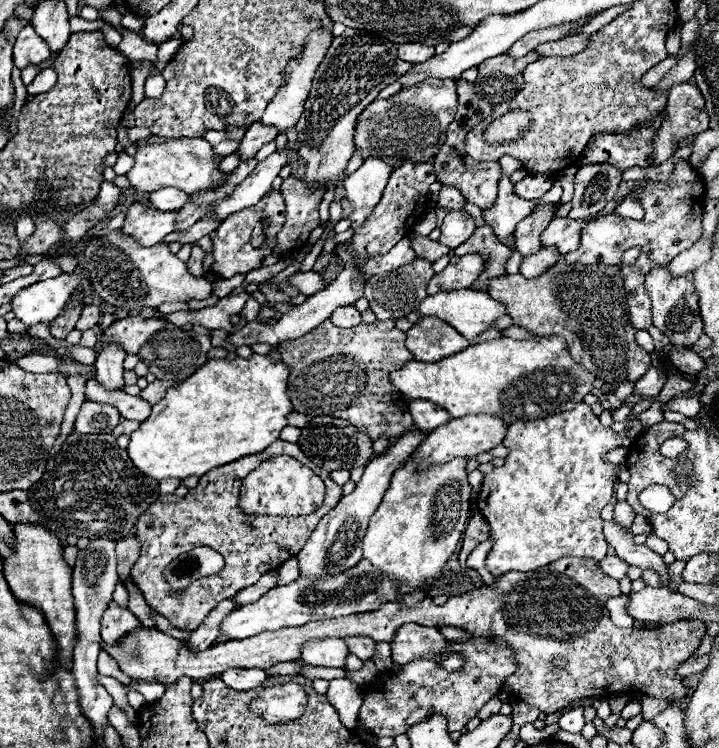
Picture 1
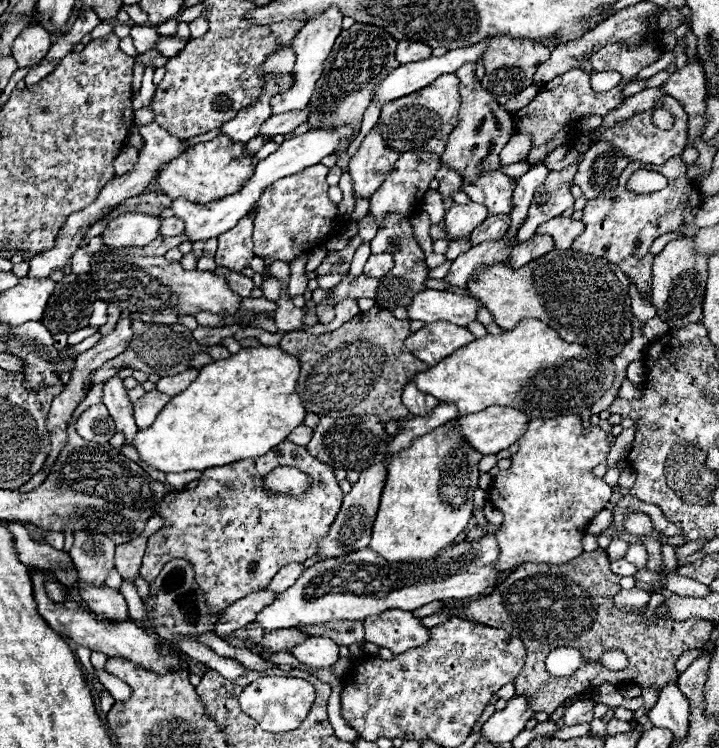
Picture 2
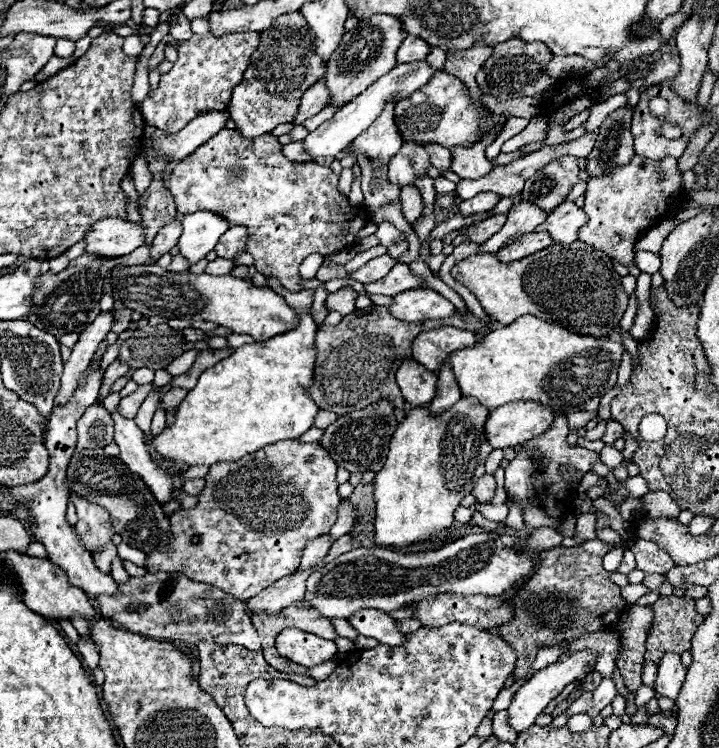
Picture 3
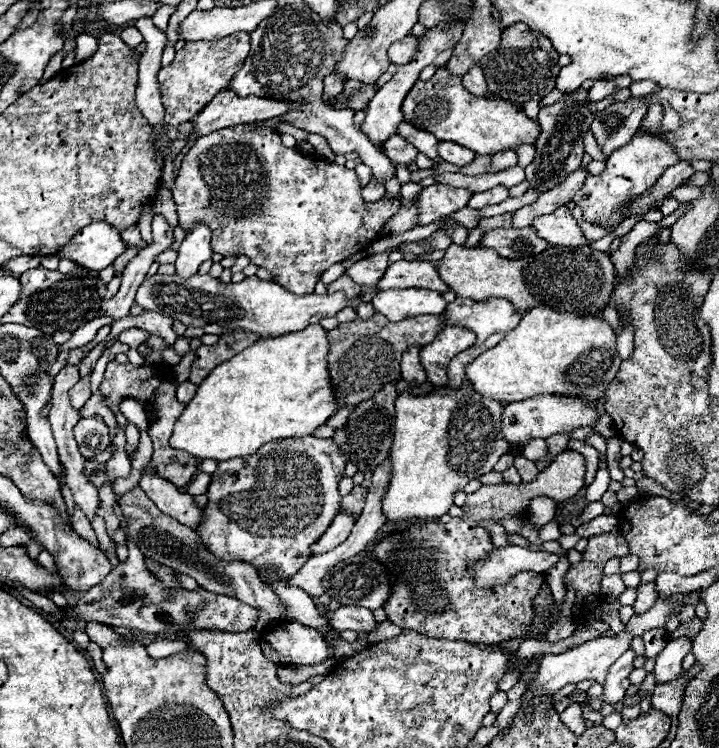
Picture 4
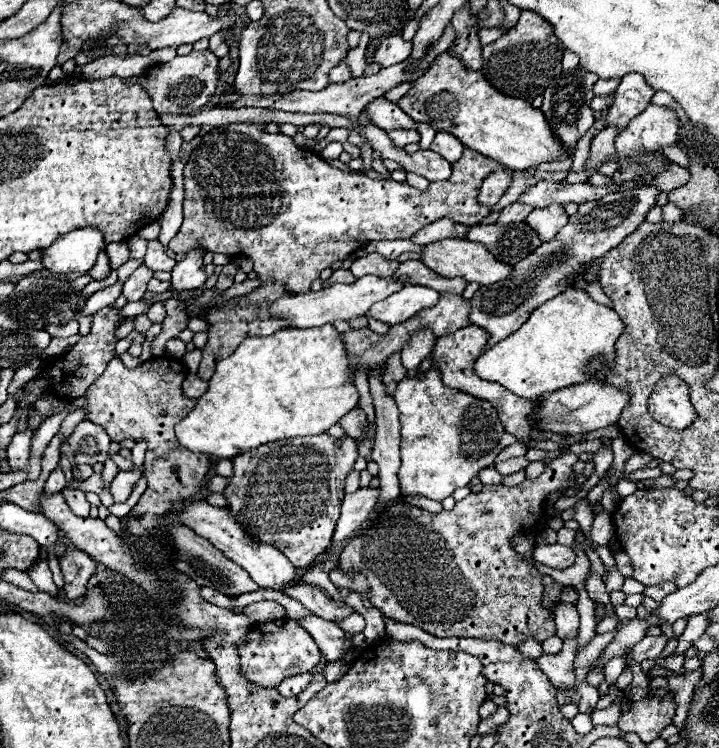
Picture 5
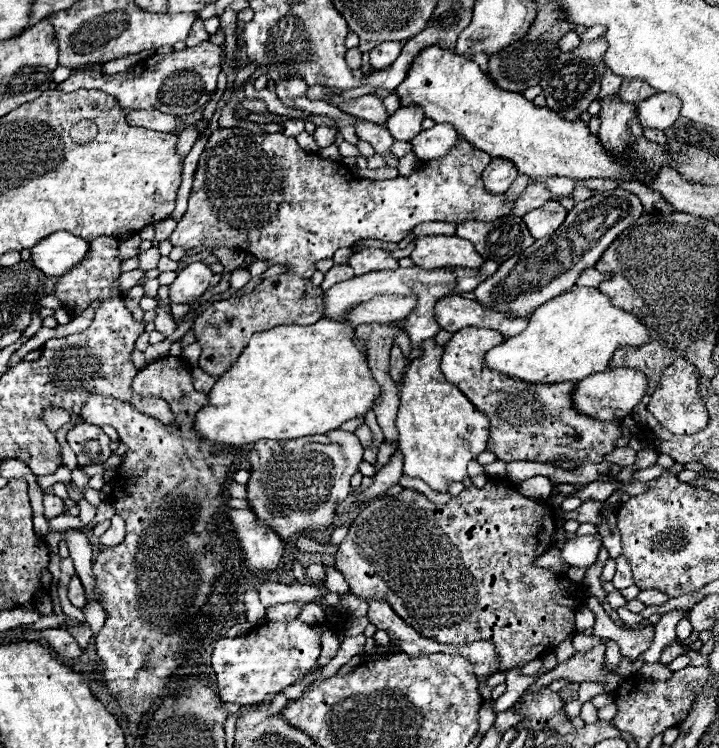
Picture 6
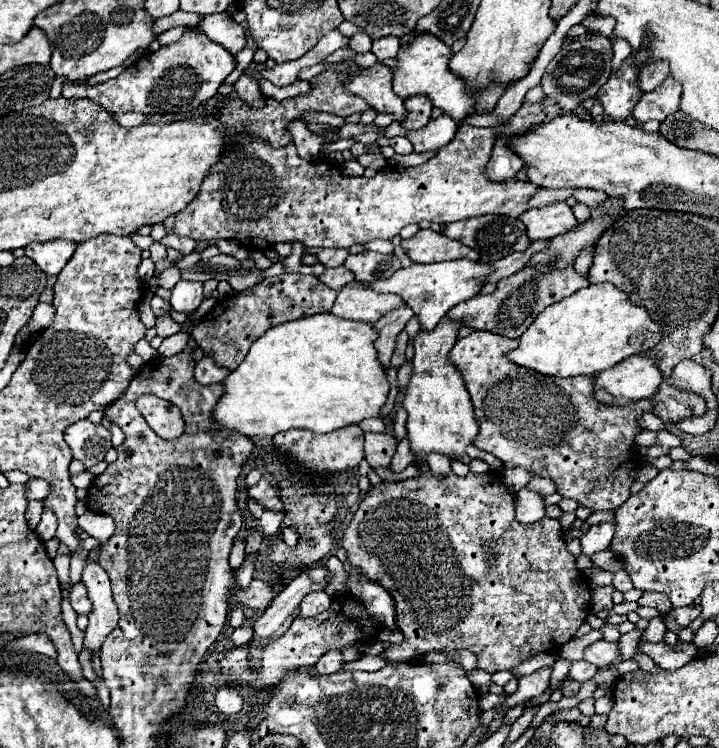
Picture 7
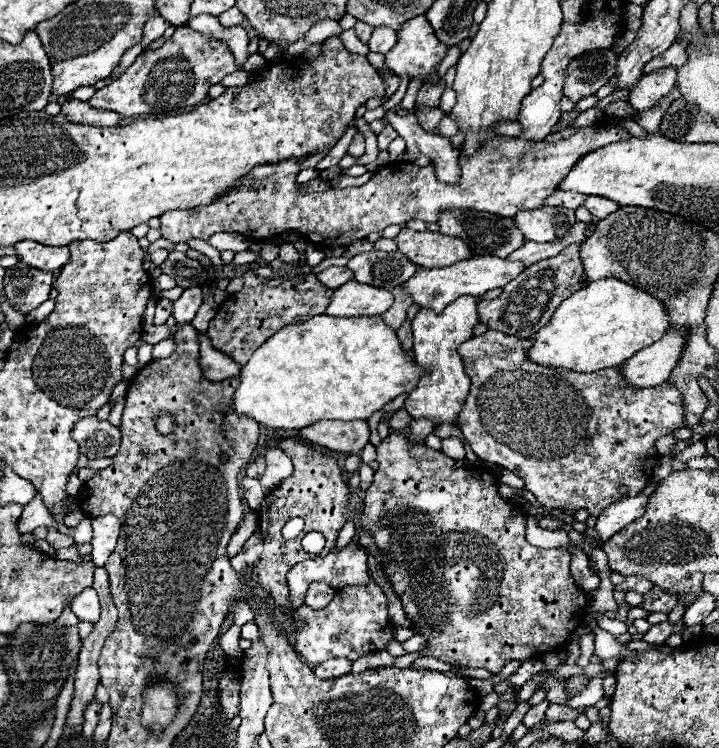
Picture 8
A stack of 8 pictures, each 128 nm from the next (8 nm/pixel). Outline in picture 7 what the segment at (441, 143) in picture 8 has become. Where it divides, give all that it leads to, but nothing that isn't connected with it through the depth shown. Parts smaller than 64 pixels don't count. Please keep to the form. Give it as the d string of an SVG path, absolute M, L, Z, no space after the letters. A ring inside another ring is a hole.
M376 62L370 68L360 68L358 74L350 74L350 78L344 80L344 90L352 92L354 96L364 98L372 108L376 108L376 112L390 112L390 114L394 114L396 120L400 120L404 116L404 112L406 112L400 96L396 96L392 92L392 70L388 66L384 66L382 62Z

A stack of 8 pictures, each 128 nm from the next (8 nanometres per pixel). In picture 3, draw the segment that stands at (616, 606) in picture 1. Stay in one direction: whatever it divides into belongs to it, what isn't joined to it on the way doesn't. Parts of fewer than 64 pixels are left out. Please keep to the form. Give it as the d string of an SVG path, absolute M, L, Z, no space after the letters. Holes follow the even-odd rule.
M628 584L622 588L622 598L628 600L628 604L636 604L638 598L646 596L650 590L644 584Z

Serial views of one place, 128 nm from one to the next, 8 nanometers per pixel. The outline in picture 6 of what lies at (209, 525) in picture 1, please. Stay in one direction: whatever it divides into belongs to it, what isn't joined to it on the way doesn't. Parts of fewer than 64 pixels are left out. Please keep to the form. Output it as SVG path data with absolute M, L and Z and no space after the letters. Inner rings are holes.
M342 430L328 432L322 438L322 442L314 442L314 436L300 440L260 440L248 452L250 480L246 484L246 500L256 518L264 526L270 526L272 532L278 532L282 542L296 542L298 536L306 532L332 528L336 506L350 494L350 478L358 472L358 464L362 462L362 444L354 434Z

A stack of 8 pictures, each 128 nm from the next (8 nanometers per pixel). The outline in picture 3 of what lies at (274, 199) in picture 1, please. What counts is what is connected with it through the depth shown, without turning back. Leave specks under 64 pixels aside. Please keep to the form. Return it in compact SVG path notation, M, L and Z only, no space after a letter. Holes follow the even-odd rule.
M232 226L224 236L220 236L214 250L218 252L218 258L234 262L238 254L246 252L246 242L248 242L248 230L242 226Z

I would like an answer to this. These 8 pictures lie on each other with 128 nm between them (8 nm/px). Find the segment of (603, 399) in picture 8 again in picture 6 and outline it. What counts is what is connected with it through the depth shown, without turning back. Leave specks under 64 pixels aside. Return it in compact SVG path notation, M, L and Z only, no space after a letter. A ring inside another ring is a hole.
M468 326L454 332L454 336L444 344L442 354L442 372L446 380L458 386L472 404L476 404L490 416L492 432L488 450L504 462L548 462L552 458L558 458L558 462L576 460L574 468L578 468L586 460L602 462L604 456L614 450L614 442L620 438L618 426L622 420L600 422L580 416L568 402L568 396L572 396L576 382L528 384L488 370L482 364L484 354L492 346L498 346L502 342L504 338L496 330Z

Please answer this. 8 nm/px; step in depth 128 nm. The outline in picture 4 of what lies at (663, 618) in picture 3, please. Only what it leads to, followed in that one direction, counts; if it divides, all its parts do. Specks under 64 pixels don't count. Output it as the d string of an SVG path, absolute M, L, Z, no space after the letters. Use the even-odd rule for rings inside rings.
M692 618L692 620L688 620L688 622L682 622L682 624L670 634L668 640L676 640L676 638L694 638L694 636L698 634L700 626L702 626L702 620L700 620L700 618Z

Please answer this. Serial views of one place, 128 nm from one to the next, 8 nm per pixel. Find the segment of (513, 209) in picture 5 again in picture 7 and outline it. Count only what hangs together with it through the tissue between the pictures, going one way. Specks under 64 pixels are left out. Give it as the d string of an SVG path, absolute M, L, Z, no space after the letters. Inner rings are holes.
M540 186L536 190L536 194L528 200L528 208L542 208L542 206L548 206L548 204L554 204L554 202L564 202L568 196L572 196L572 190L570 188L544 188Z

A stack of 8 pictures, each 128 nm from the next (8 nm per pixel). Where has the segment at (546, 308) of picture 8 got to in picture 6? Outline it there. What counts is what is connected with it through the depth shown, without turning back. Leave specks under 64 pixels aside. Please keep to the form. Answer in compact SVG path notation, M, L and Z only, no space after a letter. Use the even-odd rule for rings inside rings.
M448 294L440 298L434 306L434 314L438 326L446 332L456 332L466 326L480 326L480 328L498 330L500 334L516 336L528 324L528 318L516 318L516 320L508 318L502 312L488 310L476 300L468 300L458 294Z

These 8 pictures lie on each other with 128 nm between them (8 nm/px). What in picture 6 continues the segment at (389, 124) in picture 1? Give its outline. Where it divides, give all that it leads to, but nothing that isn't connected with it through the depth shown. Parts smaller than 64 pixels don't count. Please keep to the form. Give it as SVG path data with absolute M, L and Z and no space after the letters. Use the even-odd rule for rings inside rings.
M428 46L416 56L408 78L396 92L402 106L416 104L424 110L424 116L436 124L452 124L474 148L488 152L492 158L514 162L520 174L566 176L572 180L608 176L616 176L618 182L638 180L604 152L598 136L590 134L582 120L570 122L548 108L534 106L522 94L496 88L472 60L442 50L440 46Z

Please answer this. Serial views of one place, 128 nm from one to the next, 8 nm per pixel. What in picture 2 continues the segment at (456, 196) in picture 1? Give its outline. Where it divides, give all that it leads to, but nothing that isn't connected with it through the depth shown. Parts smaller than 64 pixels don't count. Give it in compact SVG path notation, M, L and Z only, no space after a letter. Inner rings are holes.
M440 166L438 174L436 174L436 180L440 182L438 192L440 192L440 196L442 196L444 200L452 198L452 194L462 188L462 178L460 178L460 174L454 172L454 170L448 170L446 166Z

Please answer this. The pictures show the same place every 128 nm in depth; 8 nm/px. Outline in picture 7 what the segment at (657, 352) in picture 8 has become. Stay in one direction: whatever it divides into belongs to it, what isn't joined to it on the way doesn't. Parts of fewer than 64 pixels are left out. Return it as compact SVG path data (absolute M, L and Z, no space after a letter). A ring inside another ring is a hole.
M636 354L608 370L598 372L594 378L594 394L598 396L598 392L608 392L624 404L634 404L634 400L652 396L660 382L662 374L656 368L656 362Z

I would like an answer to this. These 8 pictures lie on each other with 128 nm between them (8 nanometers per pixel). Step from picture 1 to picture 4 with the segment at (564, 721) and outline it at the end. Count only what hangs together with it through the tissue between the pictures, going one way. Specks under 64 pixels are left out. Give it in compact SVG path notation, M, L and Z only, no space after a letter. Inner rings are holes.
M628 650L624 652L624 656L620 656L610 668L608 668L608 674L606 674L606 682L604 682L604 692L602 692L602 700L606 704L616 704L620 702L624 696L618 696L618 688L620 688L620 682L630 674L630 670L634 668L632 666L634 662L634 652Z

